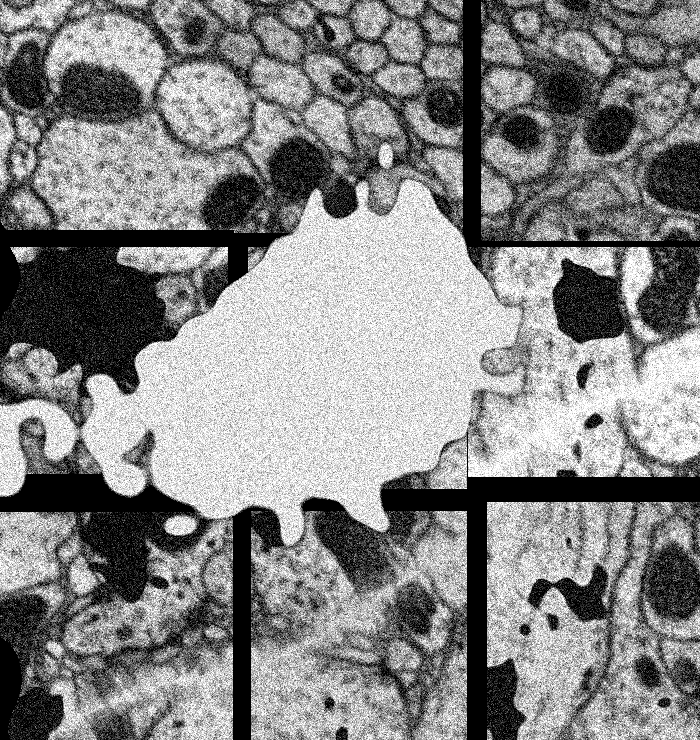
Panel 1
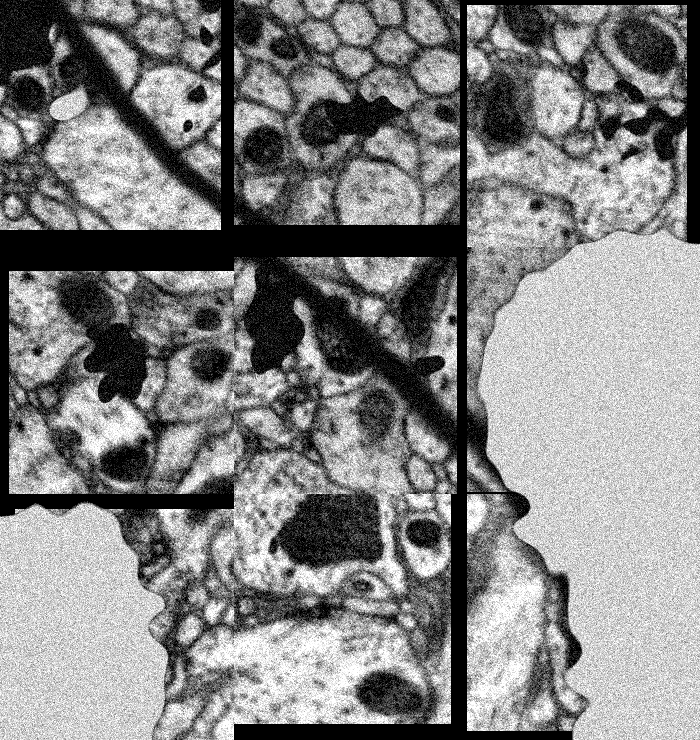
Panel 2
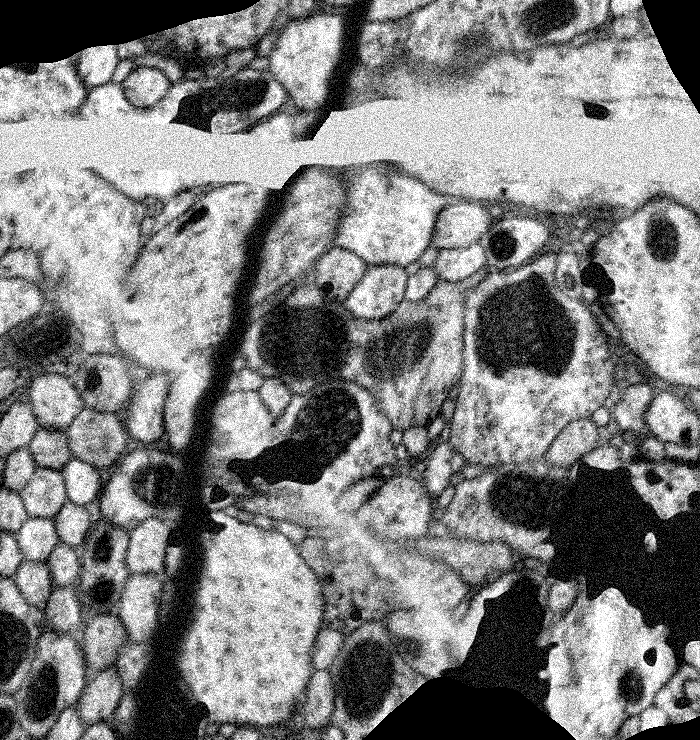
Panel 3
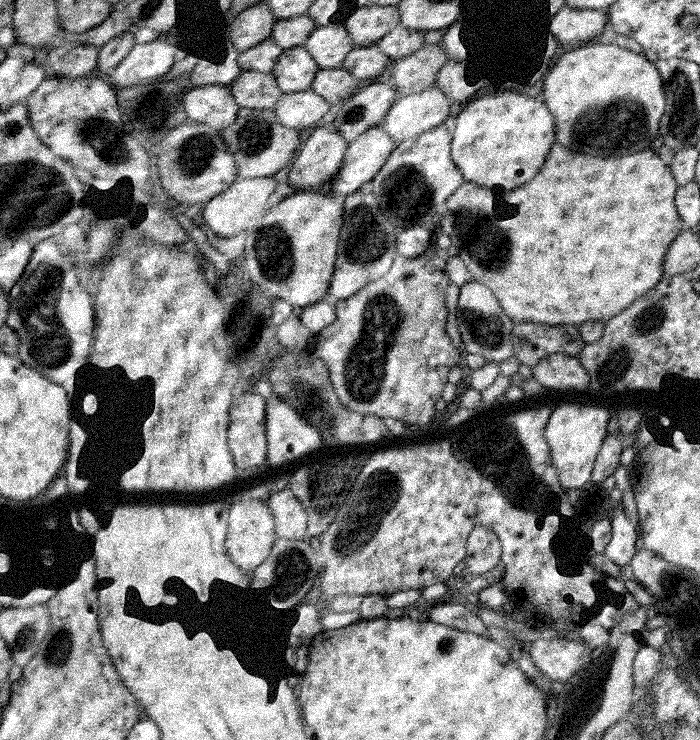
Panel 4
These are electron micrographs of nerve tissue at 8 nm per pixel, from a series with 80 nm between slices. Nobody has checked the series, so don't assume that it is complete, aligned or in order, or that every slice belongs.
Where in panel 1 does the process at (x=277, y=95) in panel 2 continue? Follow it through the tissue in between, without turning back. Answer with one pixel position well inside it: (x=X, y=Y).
(x=328, y=119)

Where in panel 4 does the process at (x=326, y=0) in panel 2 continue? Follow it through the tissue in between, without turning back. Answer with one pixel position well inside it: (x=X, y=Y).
(x=330, y=45)

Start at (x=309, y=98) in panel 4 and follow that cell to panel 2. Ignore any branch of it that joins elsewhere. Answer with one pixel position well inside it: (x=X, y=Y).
(x=352, y=62)

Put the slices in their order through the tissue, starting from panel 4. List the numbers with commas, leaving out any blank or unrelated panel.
4, 1, 3, 2

